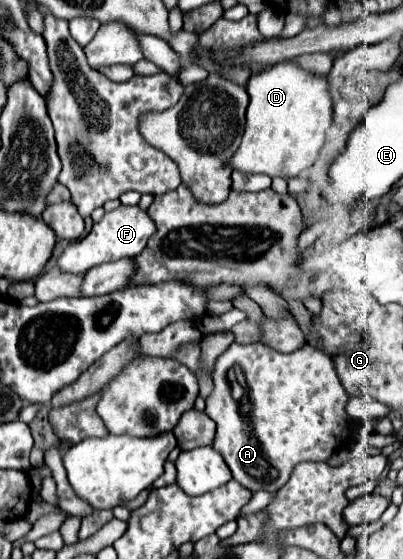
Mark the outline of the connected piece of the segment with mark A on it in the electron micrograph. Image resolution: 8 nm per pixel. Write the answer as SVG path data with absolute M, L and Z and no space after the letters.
M233 342L215 360L213 386L215 388L209 394L205 408L205 414L217 424L213 448L221 452L233 472L233 478L251 492L263 490L263 486L265 490L277 490L277 486L281 488L299 462L327 462L337 452L349 426L345 412L349 394L335 372L331 356L307 344L295 352L283 354L263 342Z

